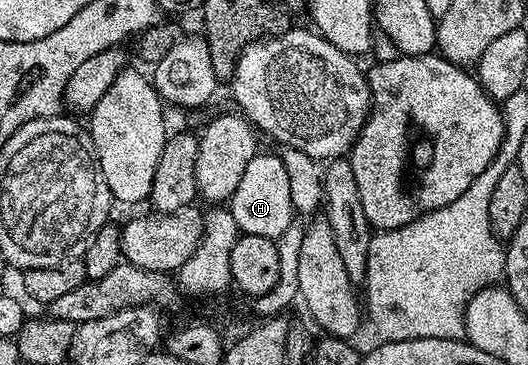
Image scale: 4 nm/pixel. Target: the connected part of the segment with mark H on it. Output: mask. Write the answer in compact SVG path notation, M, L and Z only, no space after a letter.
M259 153L252 157L252 161L248 161L248 169L244 169L240 185L236 185L236 193L232 193L228 200L228 210L243 235L277 240L284 233L289 223L296 219L296 212L288 187L287 170L279 154Z

